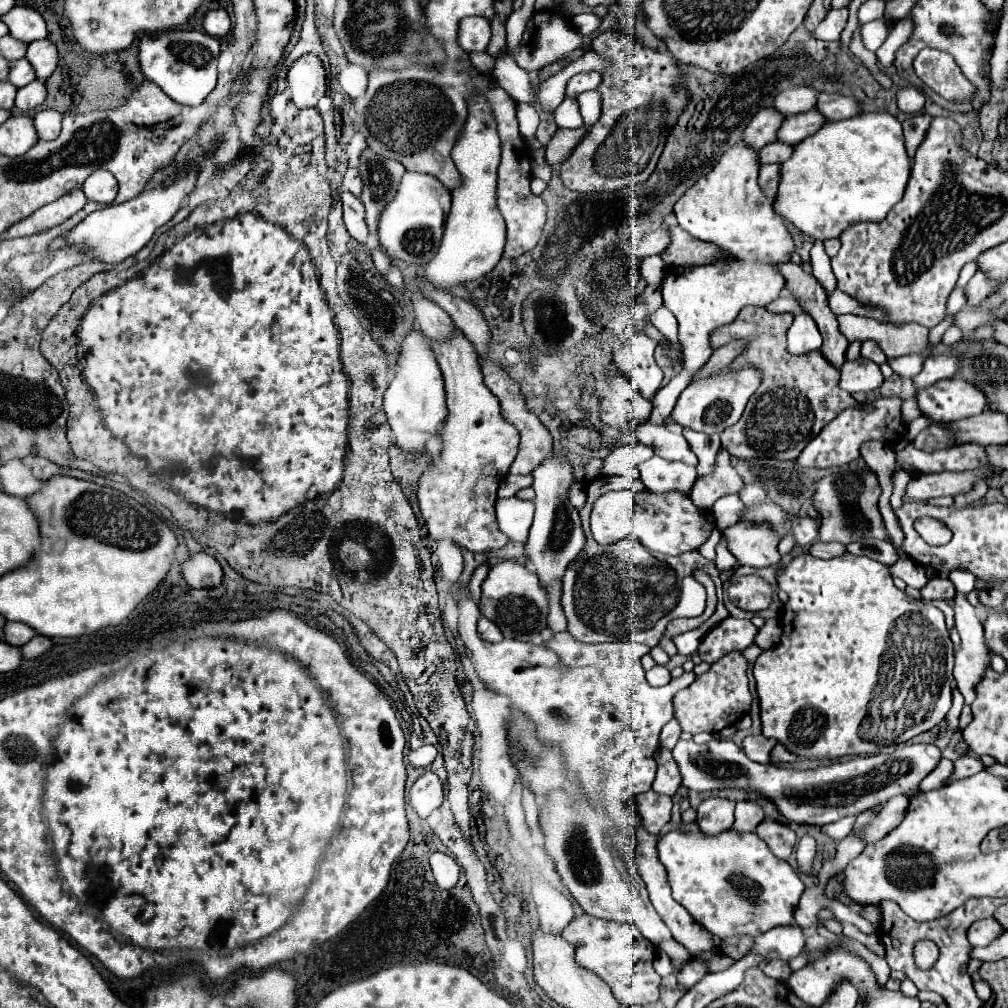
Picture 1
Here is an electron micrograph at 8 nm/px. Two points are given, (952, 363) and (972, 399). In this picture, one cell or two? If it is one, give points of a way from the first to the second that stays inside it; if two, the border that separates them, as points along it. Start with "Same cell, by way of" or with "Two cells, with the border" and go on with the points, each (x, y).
Two cells, with the border (916, 390), (920, 388), (925, 388), (926, 386), (931, 386), (932, 384), (938, 383), (940, 380), (956, 377), (957, 375)

